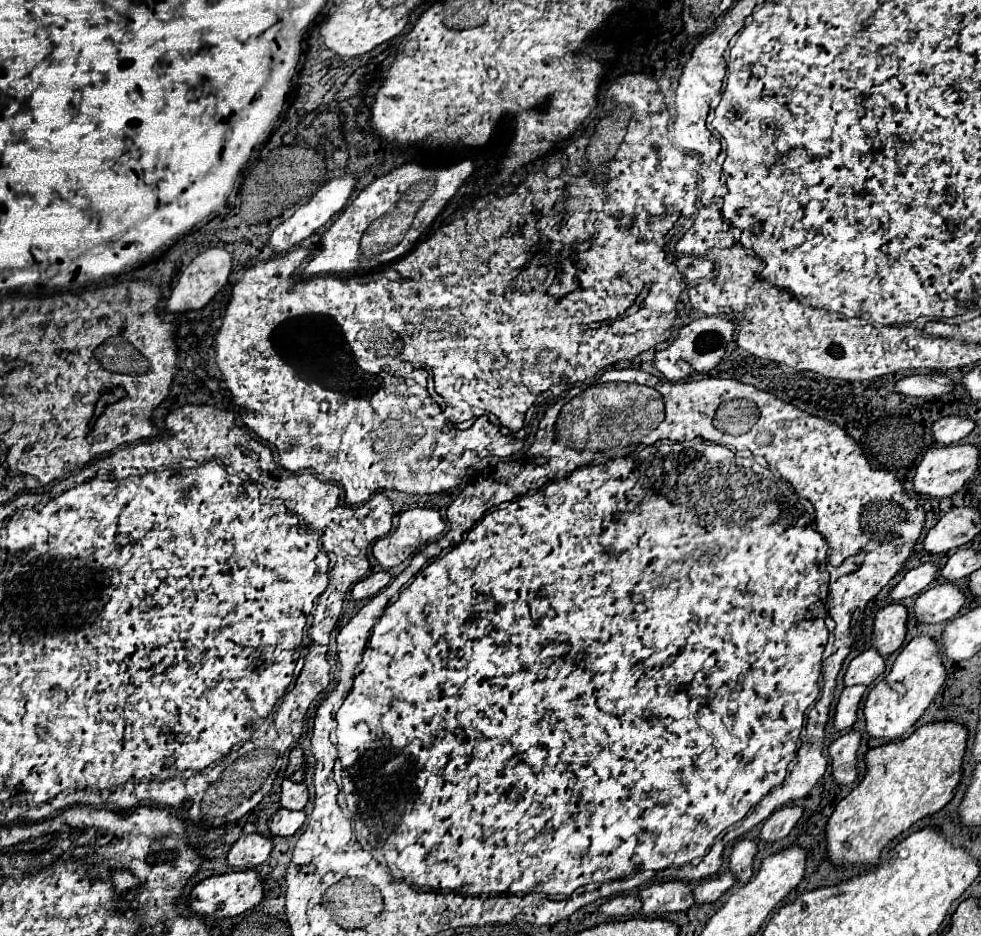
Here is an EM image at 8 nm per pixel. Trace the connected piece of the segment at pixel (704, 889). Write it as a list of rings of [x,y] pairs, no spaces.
[[[725,872],[717,878],[711,880],[703,880],[697,886],[693,886],[693,894],[695,894],[695,902],[697,904],[705,904],[705,902],[715,902],[717,898],[721,898],[721,894],[725,894],[731,886],[735,884],[735,878],[731,872]]]

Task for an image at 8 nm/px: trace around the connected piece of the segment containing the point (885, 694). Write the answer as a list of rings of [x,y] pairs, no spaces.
[[[917,636],[913,638],[895,658],[891,672],[885,676],[885,680],[877,682],[871,692],[867,694],[863,714],[865,714],[865,732],[871,738],[883,738],[883,740],[895,740],[903,732],[907,732],[925,712],[925,708],[931,704],[935,694],[945,682],[945,668],[939,658],[939,648],[935,640],[929,636]]]

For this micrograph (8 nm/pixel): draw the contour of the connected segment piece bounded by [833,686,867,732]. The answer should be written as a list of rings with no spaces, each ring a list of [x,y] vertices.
[[[847,686],[843,688],[837,708],[835,708],[835,718],[833,718],[833,728],[835,730],[849,730],[851,724],[855,722],[855,714],[861,702],[861,696],[867,686]]]

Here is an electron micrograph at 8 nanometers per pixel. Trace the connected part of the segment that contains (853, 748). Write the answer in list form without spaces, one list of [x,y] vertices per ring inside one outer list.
[[[849,732],[829,744],[829,760],[837,784],[851,784],[857,778],[857,748],[861,734]]]

